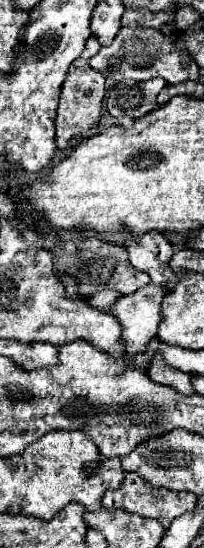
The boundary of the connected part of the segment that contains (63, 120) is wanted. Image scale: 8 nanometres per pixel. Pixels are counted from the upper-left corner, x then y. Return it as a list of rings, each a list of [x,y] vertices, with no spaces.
[[[89,36],[83,54],[71,64],[67,80],[63,82],[63,90],[61,90],[61,98],[59,98],[59,108],[57,108],[57,138],[55,138],[59,150],[71,148],[71,140],[85,138],[87,130],[97,126],[101,116],[103,116],[105,78],[103,78],[103,74],[95,72],[89,66],[89,58],[99,52],[99,46],[101,46],[99,40],[95,36]]]

